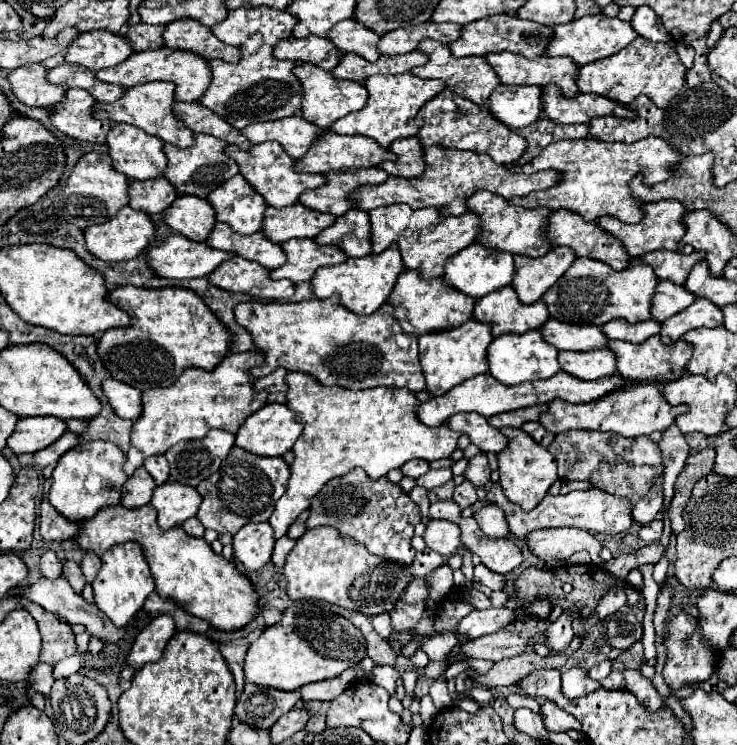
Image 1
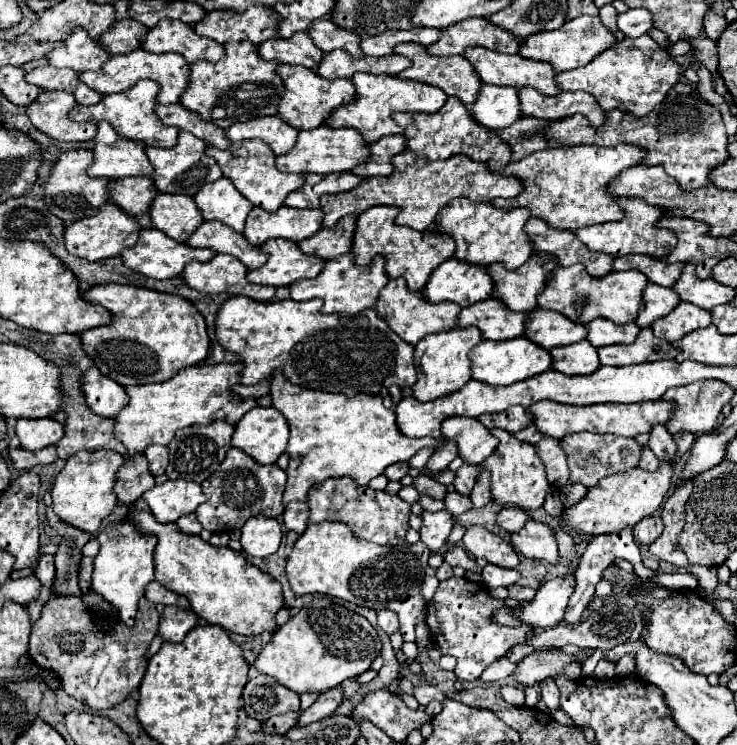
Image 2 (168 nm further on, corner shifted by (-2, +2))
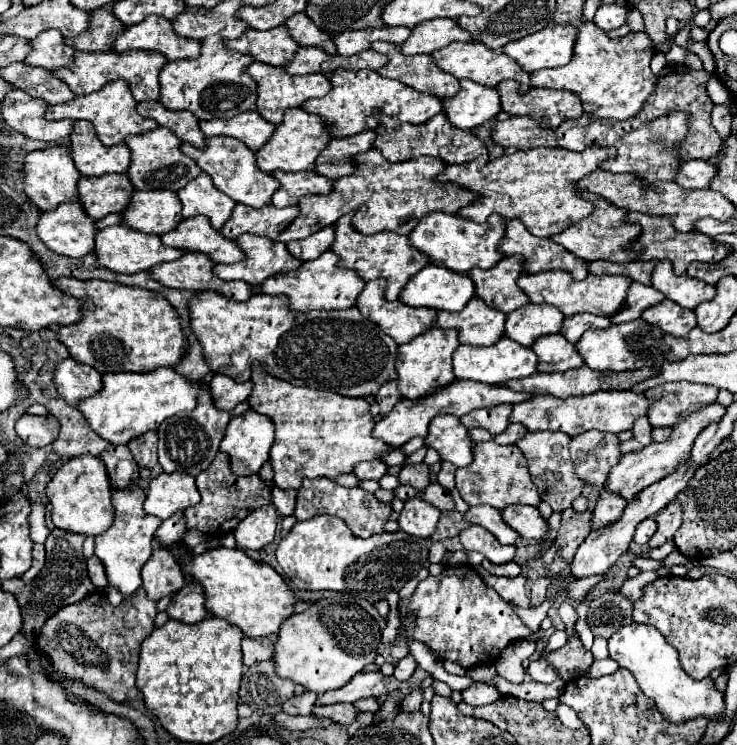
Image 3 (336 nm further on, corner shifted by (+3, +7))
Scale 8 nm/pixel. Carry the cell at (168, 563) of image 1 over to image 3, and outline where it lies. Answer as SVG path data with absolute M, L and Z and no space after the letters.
M177 543L177 547L169 547L169 551L177 555L181 571L201 583L205 593L205 609L211 615L239 627L245 637L279 633L281 623L289 615L293 615L293 605L297 603L297 597L287 587L283 577L273 567L247 557L241 549L217 547L201 555L181 555L181 543Z

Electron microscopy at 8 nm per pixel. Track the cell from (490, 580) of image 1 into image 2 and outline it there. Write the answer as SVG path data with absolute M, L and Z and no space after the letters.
M488 564L482 572L482 582L488 588L496 588L496 586L512 586L520 580L520 572L518 570L506 570L494 564Z

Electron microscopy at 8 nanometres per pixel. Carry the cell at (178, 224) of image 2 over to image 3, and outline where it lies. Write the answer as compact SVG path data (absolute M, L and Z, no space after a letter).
M137 191L125 209L125 225L165 235L183 221L181 201L173 191Z

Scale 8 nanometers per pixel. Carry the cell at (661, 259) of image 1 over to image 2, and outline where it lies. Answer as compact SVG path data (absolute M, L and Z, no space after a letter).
M620 256L614 258L612 270L622 272L622 270L640 270L652 284L658 286L672 286L674 280L678 280L682 264L670 264L666 260L654 260L652 256Z

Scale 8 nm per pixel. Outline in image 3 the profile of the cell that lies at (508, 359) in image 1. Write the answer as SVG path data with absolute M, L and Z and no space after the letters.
M501 337L495 345L459 345L453 355L453 371L457 379L471 379L479 383L507 383L509 379L523 379L537 373L537 355L531 347L525 347L509 337Z

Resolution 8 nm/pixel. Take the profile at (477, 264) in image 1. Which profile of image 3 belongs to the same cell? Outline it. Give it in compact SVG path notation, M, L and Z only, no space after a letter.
M433 263L425 265L399 295L405 305L439 311L461 311L471 297L475 297L475 283L467 273L453 275Z

